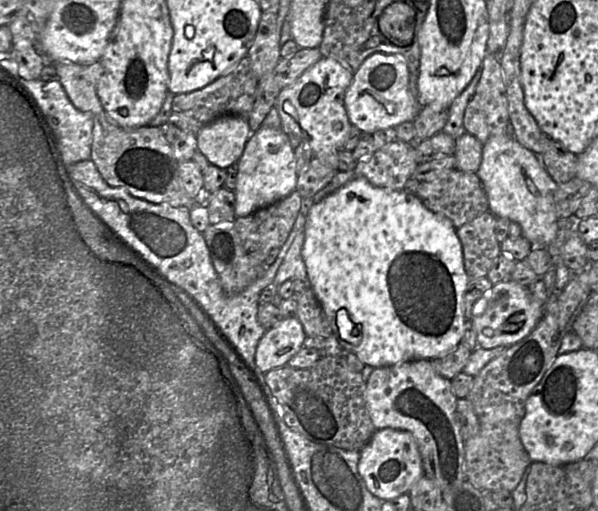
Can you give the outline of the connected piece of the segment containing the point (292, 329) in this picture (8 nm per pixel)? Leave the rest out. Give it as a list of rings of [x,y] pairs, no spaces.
[[[294,316],[282,318],[265,331],[256,348],[255,363],[262,373],[284,367],[302,347],[306,335]]]

